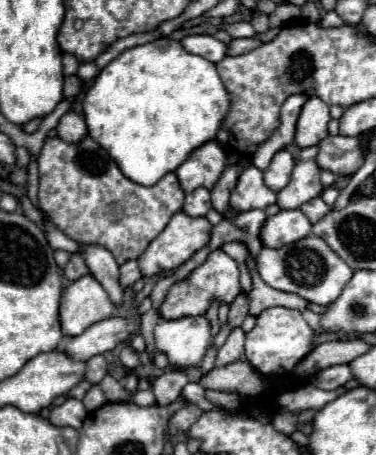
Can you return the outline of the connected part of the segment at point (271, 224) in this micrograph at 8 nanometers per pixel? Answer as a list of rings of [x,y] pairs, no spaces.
[[[280,210],[278,214],[266,218],[262,230],[260,230],[260,242],[262,246],[288,246],[292,242],[298,242],[300,238],[310,236],[312,224],[300,210]]]

